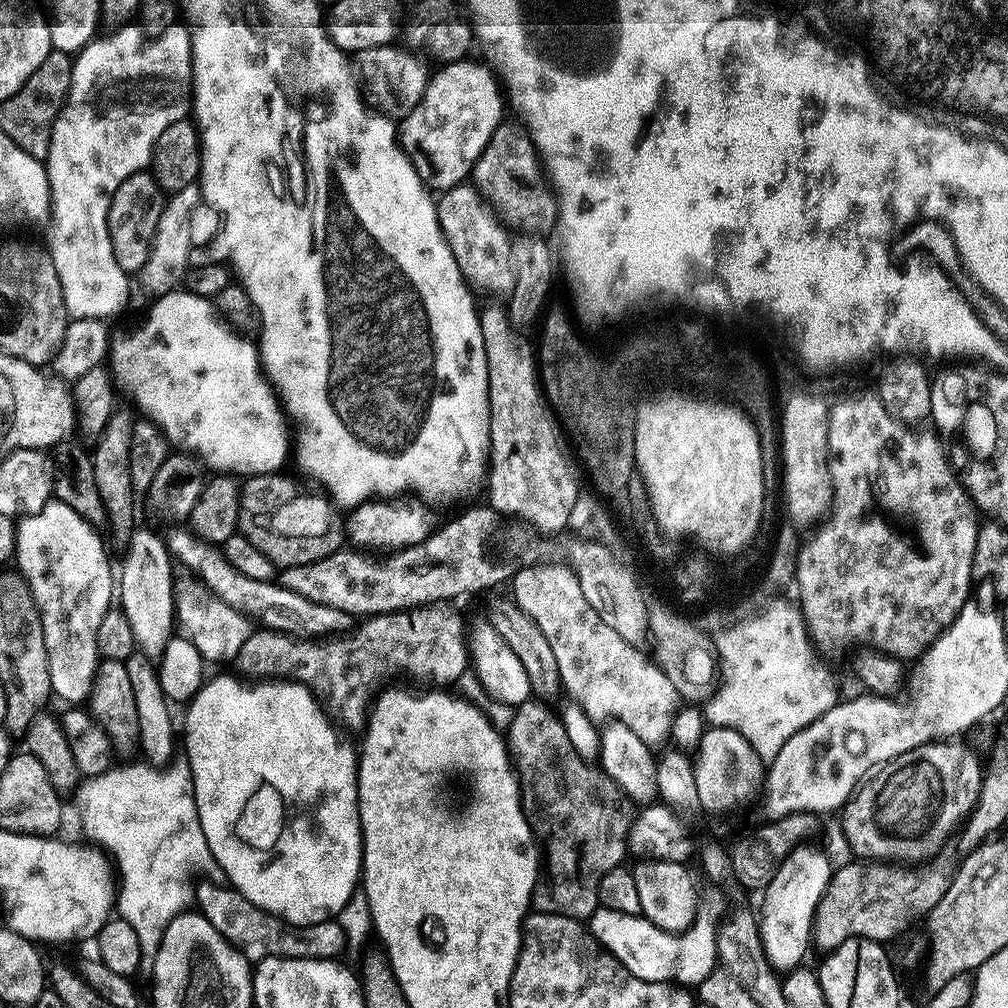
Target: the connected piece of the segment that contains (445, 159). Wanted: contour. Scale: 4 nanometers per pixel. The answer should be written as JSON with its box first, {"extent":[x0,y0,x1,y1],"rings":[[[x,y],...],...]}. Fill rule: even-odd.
{"extent":[398,58,502,190],"rings":[[[465,58],[456,61],[454,64],[445,64],[437,67],[436,73],[432,76],[432,81],[424,88],[424,96],[422,92],[422,98],[417,99],[416,103],[411,108],[407,109],[406,115],[408,116],[404,120],[404,125],[401,123],[398,128],[398,143],[403,148],[405,154],[410,157],[414,170],[420,175],[421,180],[425,181],[427,187],[432,190],[443,190],[445,188],[454,188],[457,184],[461,183],[471,173],[472,163],[478,158],[478,154],[482,152],[486,146],[486,142],[494,134],[496,127],[502,123],[502,116],[500,116],[500,100],[502,104],[502,96],[498,91],[498,80],[494,75],[491,67],[485,66],[483,63],[471,64],[471,59]]]}

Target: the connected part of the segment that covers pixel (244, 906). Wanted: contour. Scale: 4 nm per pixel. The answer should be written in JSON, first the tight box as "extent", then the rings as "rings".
{"extent":[198,882,348,962],"rings":[[[204,882],[198,888],[199,907],[208,905],[212,912],[221,910],[218,934],[222,934],[250,962],[265,960],[267,956],[281,956],[295,960],[318,960],[339,957],[339,952],[348,944],[348,936],[339,919],[323,920],[310,926],[298,926],[281,920],[273,912],[254,906],[241,892],[231,886],[217,886]]]}

